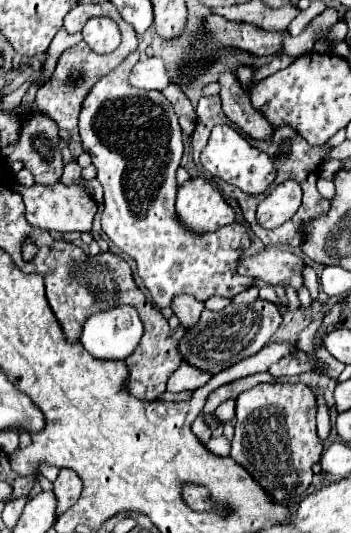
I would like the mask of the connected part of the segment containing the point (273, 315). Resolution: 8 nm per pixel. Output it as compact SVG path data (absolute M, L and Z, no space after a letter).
M260 298L250 306L232 302L220 312L212 312L204 308L200 322L192 330L188 330L178 342L178 352L182 360L186 360L190 366L196 366L198 370L204 370L214 376L220 370L226 370L228 366L234 366L236 362L264 348L280 324L282 324L282 316L278 308Z

